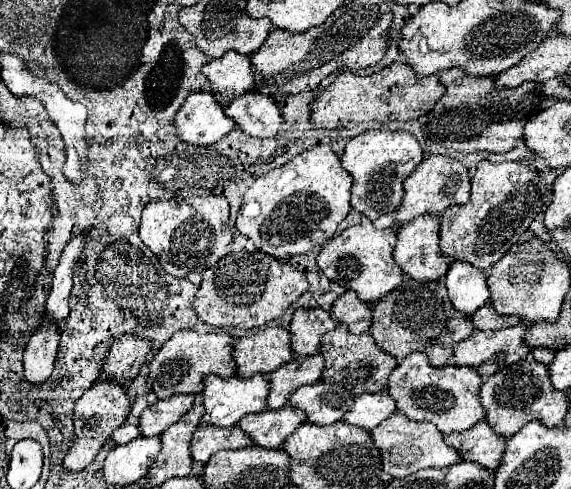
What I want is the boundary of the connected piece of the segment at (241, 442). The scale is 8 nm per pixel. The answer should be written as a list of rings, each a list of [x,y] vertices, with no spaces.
[[[199,427],[191,441],[193,455],[193,473],[203,471],[203,463],[221,449],[245,449],[251,445],[251,439],[239,431],[239,427]]]

